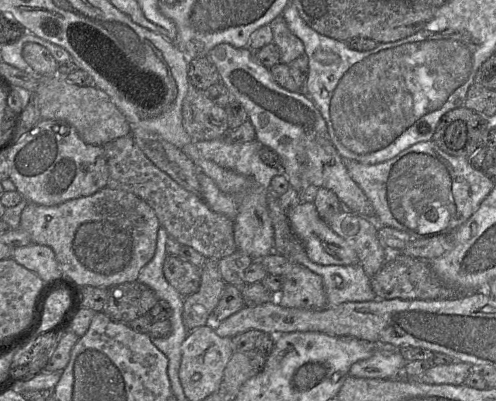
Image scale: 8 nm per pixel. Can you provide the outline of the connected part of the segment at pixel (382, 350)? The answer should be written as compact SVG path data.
M379 345L379 351L373 356L352 364L349 370L349 376L372 379L396 378L398 375L403 375L403 368L406 365L406 362L407 361L400 354L400 348L396 348L392 345Z

